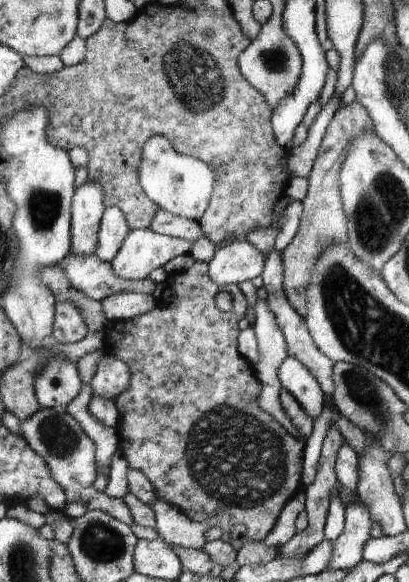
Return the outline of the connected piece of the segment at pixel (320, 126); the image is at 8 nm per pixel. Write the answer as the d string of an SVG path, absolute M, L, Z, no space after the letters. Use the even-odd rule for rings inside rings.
M333 94L333 97L327 102L327 105L323 109L320 109L320 112L317 114L317 119L313 121L313 125L309 127L305 143L299 145L299 147L292 147L288 151L287 169L289 169L291 178L299 177L308 179L323 136L335 112L341 105L341 99Z

